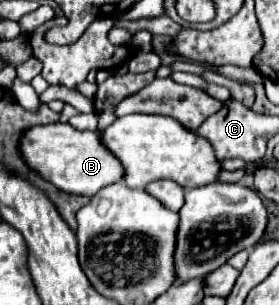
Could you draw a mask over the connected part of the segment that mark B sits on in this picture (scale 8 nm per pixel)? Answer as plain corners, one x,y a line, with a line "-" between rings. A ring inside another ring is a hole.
68,123
36,125
20,135
18,149
32,171
64,193
92,197
102,187
122,181
122,165
110,151
104,149
96,131
76,131

